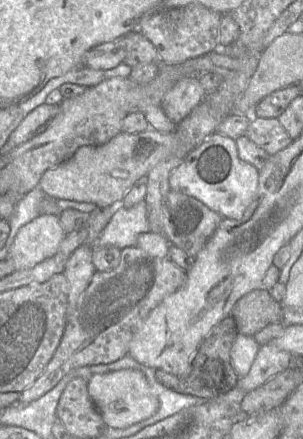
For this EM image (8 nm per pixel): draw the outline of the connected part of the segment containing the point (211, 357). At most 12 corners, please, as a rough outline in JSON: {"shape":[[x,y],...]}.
{"shape":[[231,316],[199,346],[192,370],[179,377],[156,369],[164,387],[212,400],[238,383],[230,351]]}

